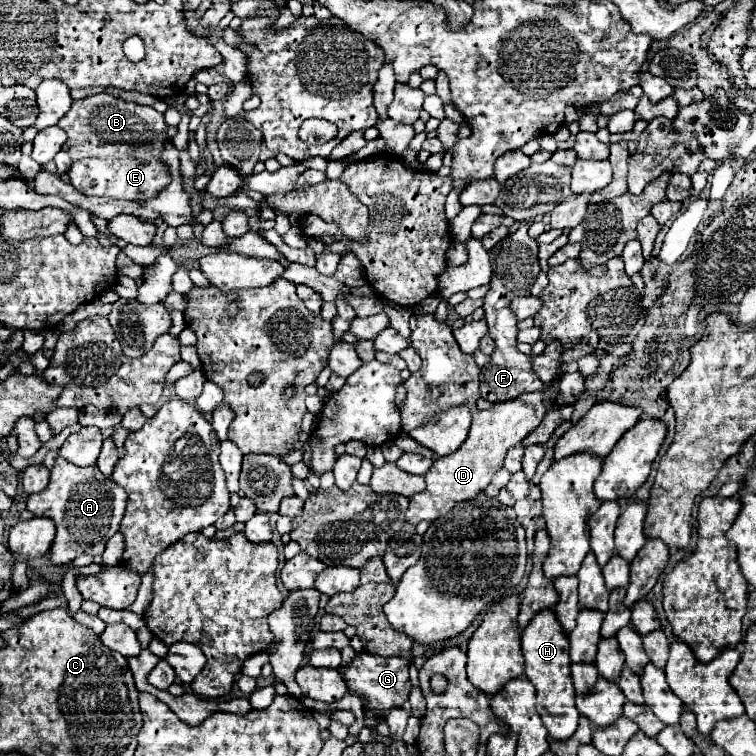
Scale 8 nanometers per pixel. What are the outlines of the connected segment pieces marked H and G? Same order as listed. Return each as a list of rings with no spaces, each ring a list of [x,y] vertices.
[[[542,610],[530,620],[530,626],[522,632],[522,652],[526,658],[526,676],[536,688],[536,710],[542,716],[544,726],[550,736],[556,740],[570,738],[578,728],[578,710],[576,710],[576,692],[572,686],[570,674],[570,656],[568,656],[568,636],[564,634],[556,614],[552,610]]]
[[[362,652],[360,656],[356,656],[356,660],[346,668],[346,674],[344,674],[344,680],[348,684],[350,690],[354,692],[368,692],[368,696],[362,696],[366,698],[364,706],[366,710],[374,712],[376,716],[380,718],[386,718],[386,714],[394,708],[394,706],[402,706],[406,700],[408,700],[408,694],[412,690],[410,686],[410,680],[408,680],[408,666],[410,662],[406,658],[398,658],[398,656],[392,656],[392,658],[382,658],[382,656],[374,656],[374,654],[368,654],[368,652]]]

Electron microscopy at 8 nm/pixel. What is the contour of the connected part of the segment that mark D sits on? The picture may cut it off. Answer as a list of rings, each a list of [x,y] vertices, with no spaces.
[[[554,380],[546,390],[544,396],[518,396],[510,402],[492,404],[488,410],[478,410],[472,418],[468,440],[458,448],[458,452],[450,454],[450,458],[438,458],[434,466],[426,472],[426,490],[414,494],[410,498],[410,506],[406,510],[406,522],[418,524],[422,520],[436,520],[448,514],[458,502],[474,498],[482,492],[496,470],[504,466],[506,452],[520,444],[542,420],[546,410],[552,406],[558,392],[558,380]]]

